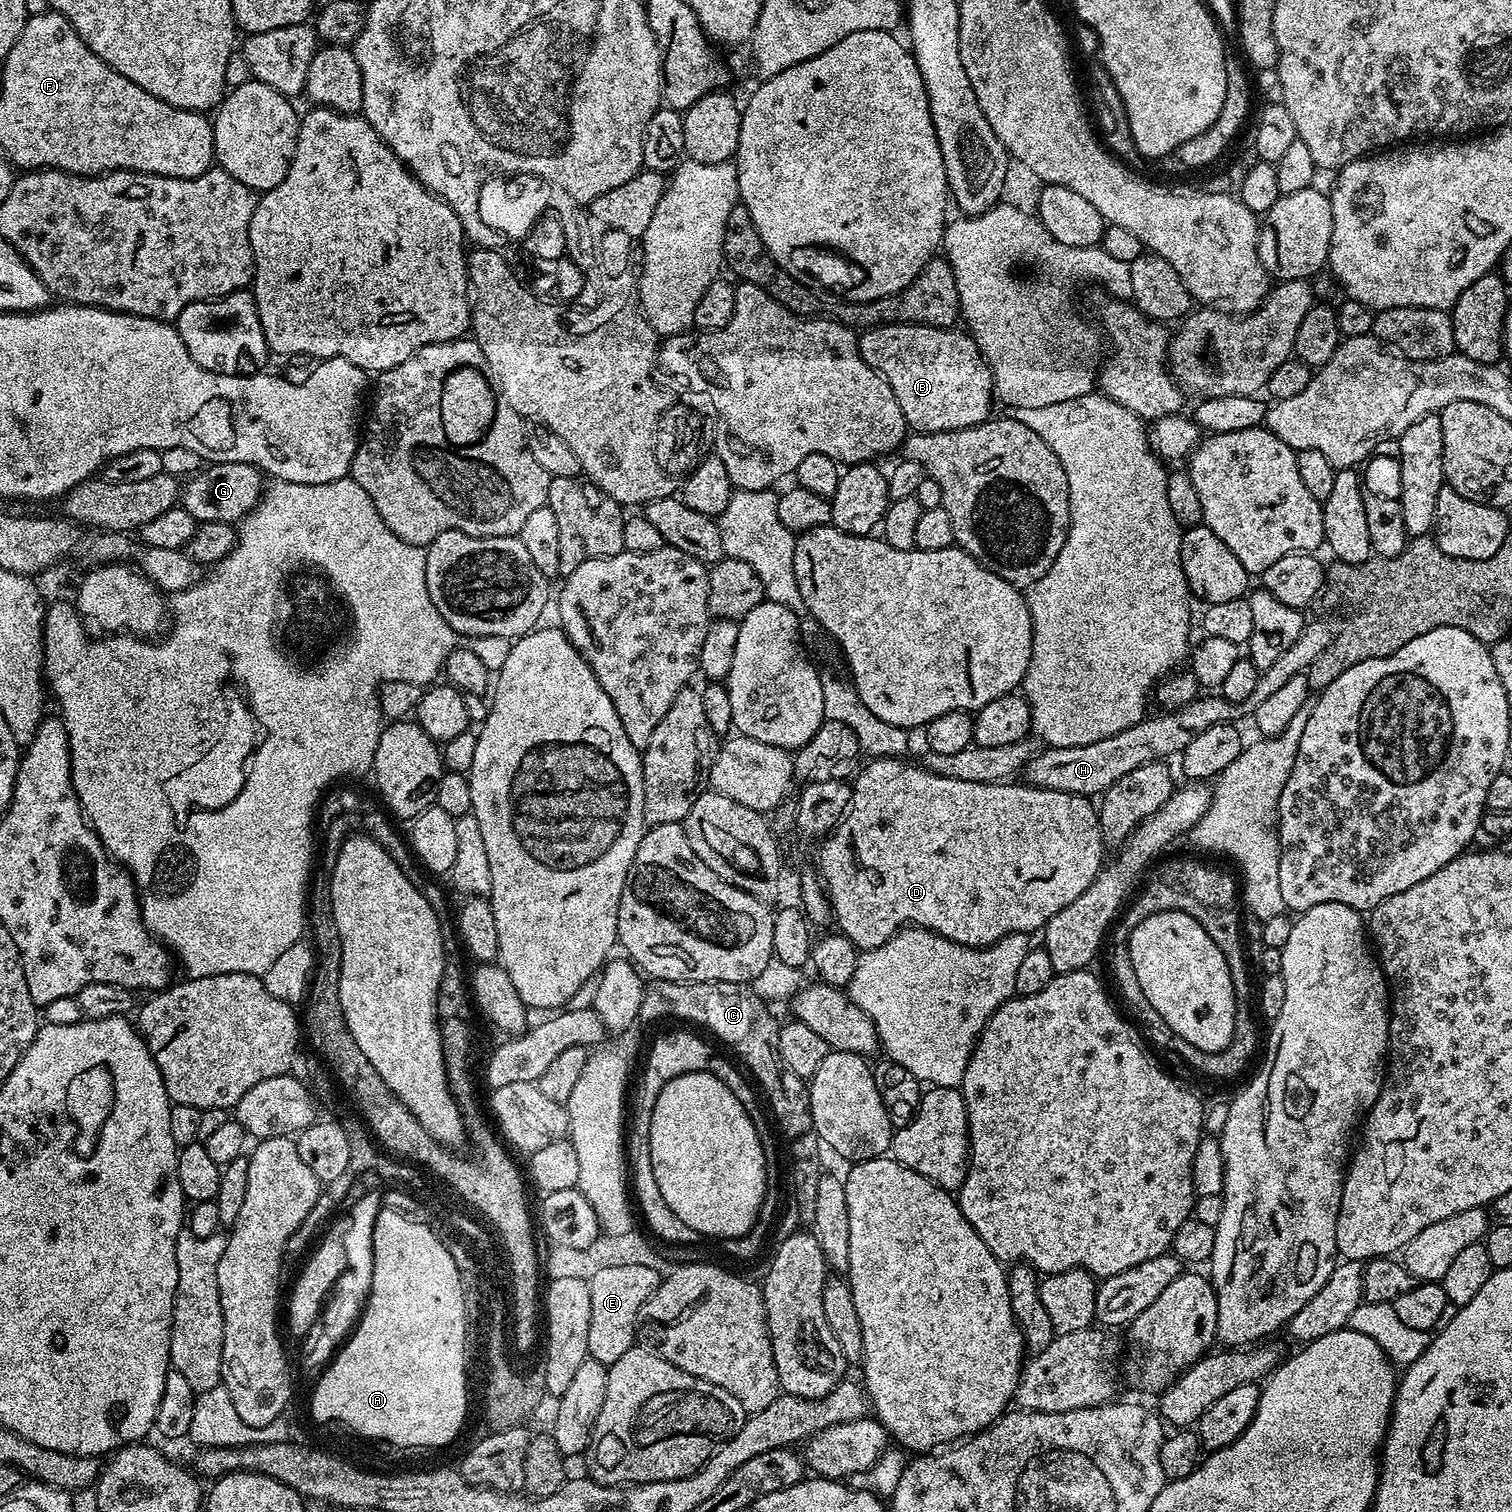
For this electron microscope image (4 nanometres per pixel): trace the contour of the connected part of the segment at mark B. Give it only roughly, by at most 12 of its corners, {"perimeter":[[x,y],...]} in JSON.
{"perimeter":[[885,322],[860,357],[909,429],[989,419],[992,368],[955,327]]}

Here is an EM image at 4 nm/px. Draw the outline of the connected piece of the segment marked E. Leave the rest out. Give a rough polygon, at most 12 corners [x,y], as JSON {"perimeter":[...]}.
{"perimeter":[[593,1273],[588,1355],[611,1366],[637,1343],[661,1273]]}

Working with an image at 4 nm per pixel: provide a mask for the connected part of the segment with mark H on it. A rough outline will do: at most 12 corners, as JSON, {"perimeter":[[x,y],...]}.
{"perimeter":[[1309,619],[1246,702],[1200,694],[1181,708],[1022,769],[1034,788],[1096,798],[1130,770],[1179,757],[1215,724],[1255,717],[1330,646]]}

